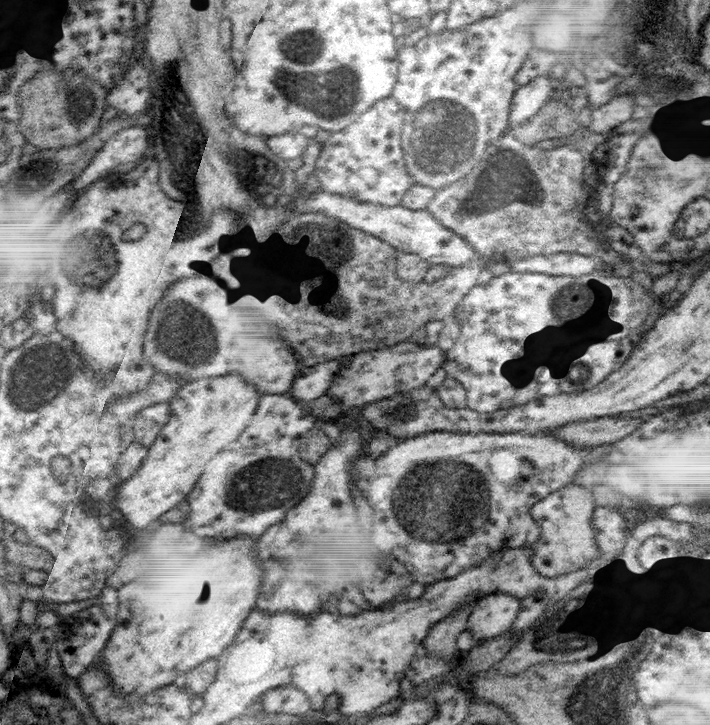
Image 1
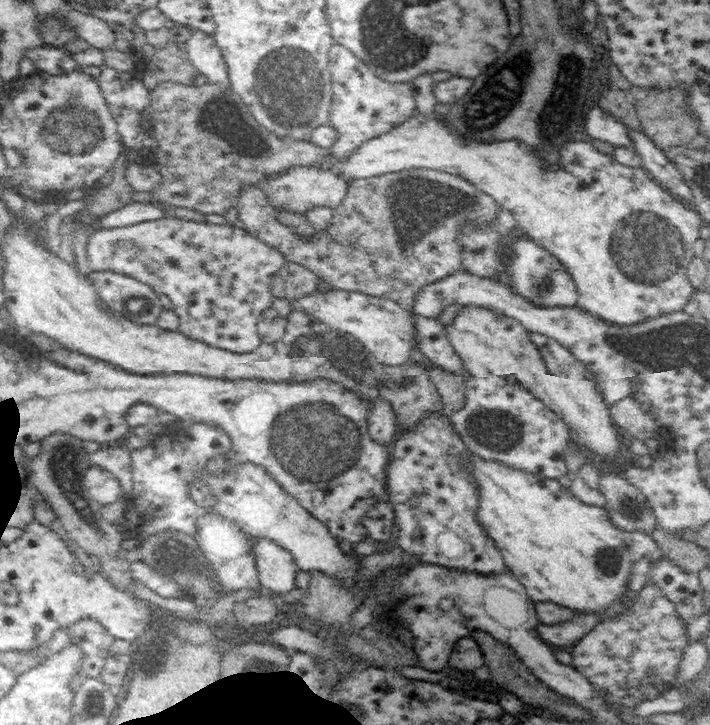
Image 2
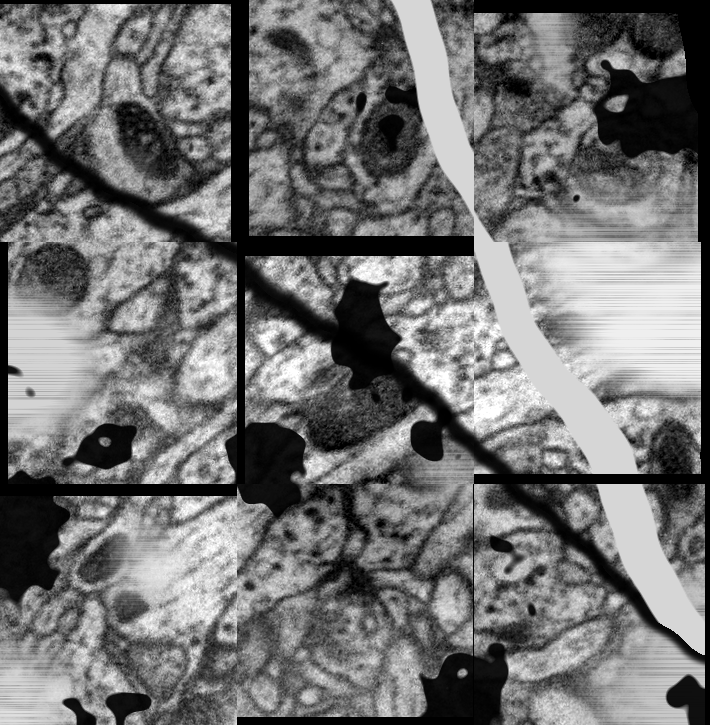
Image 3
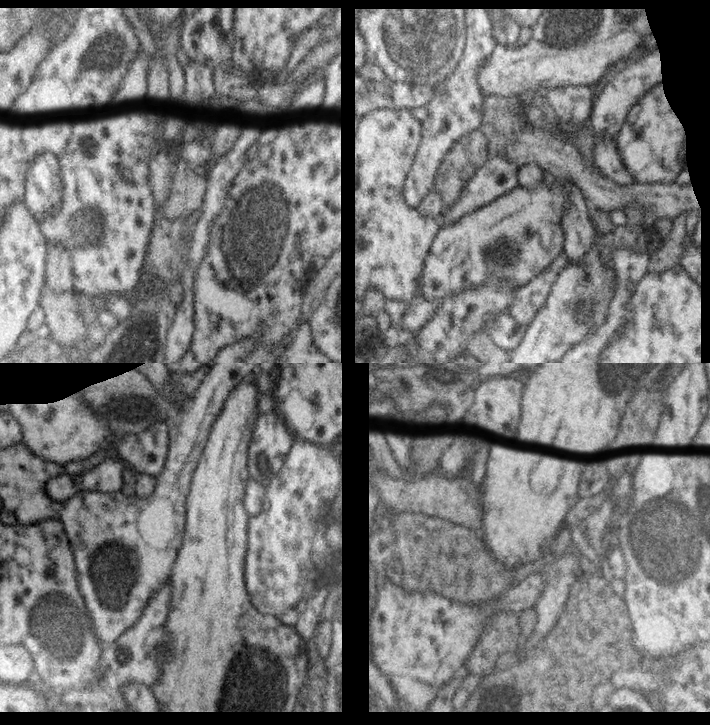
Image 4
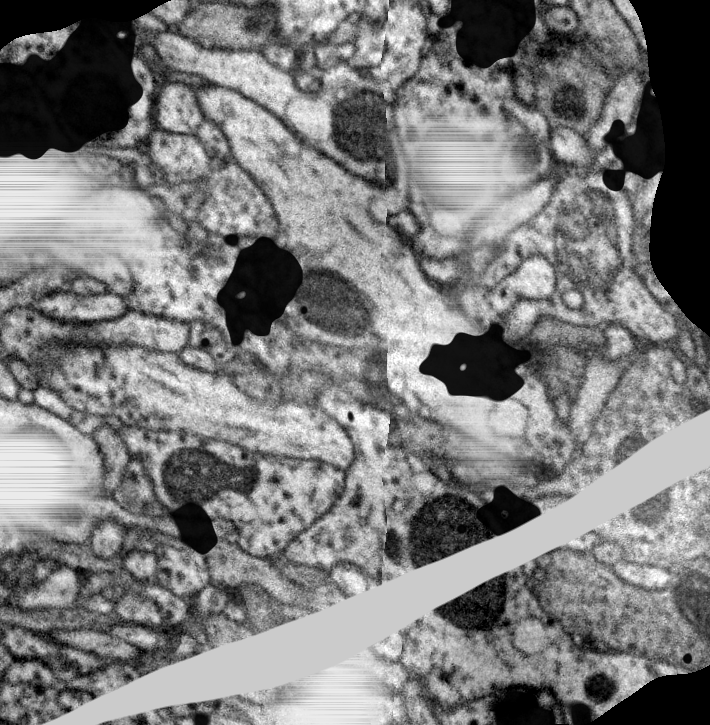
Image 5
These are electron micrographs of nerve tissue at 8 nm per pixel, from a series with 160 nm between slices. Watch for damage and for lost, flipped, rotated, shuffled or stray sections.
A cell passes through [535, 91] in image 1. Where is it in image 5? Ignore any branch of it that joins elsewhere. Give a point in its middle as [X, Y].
[65, 307]

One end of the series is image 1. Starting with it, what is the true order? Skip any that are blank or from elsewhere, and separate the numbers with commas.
1, 2, 3, 4, 5

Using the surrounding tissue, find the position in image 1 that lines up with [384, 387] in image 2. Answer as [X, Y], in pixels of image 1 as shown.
[378, 444]

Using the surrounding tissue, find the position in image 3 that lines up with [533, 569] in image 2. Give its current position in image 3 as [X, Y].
[192, 623]

